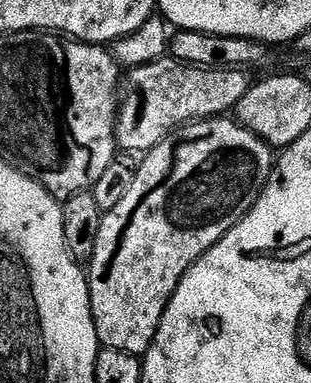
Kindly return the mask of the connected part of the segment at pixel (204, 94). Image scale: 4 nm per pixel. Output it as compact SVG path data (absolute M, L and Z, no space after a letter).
M172 57L134 68L131 75L129 93L126 99L124 96L115 121L114 140L120 150L138 155L152 151L181 126L228 114L249 88L248 74L242 68L195 67Z

